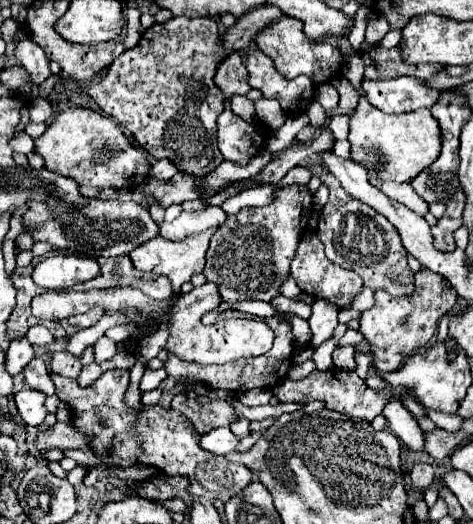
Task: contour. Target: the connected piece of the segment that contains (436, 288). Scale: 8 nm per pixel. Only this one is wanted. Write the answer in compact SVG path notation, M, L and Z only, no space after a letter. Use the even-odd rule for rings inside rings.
M423 268L421 272L415 274L415 292L411 296L395 298L389 292L377 290L375 304L369 310L361 312L359 332L363 334L363 346L365 346L361 348L361 352L371 354L373 364L381 372L393 372L401 368L407 356L425 348L431 342L431 338L437 332L439 318L447 314L457 302L453 288L443 286L443 282L445 280L441 276L435 276L435 272L427 272L427 268ZM403 316L407 316L407 324L399 324Z

